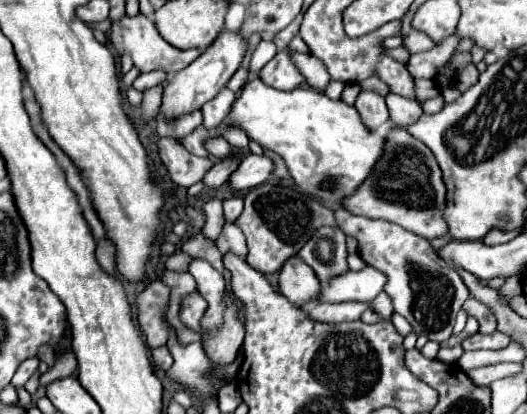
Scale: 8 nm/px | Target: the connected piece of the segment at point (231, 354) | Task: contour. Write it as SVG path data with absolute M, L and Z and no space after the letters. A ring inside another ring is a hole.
M229 296L227 298L227 310L225 310L225 324L223 328L219 330L217 336L205 340L205 352L209 356L209 360L215 364L215 366L229 366L235 358L237 358L237 352L243 344L243 324L237 320L235 312L235 304L231 302Z

